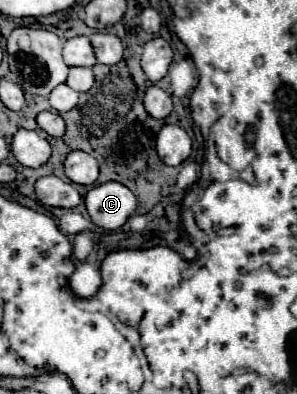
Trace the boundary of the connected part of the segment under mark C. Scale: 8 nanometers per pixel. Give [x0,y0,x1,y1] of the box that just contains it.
[84,182,136,230]

